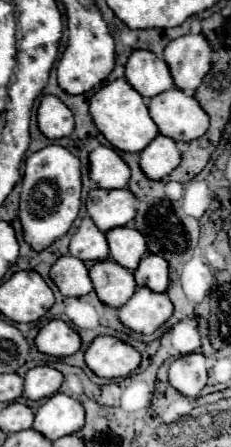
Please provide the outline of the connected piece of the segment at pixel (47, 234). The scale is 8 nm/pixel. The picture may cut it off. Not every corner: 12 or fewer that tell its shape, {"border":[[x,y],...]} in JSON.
{"border":[[46,145],[24,165],[24,239],[44,249],[80,211],[80,159]]}

